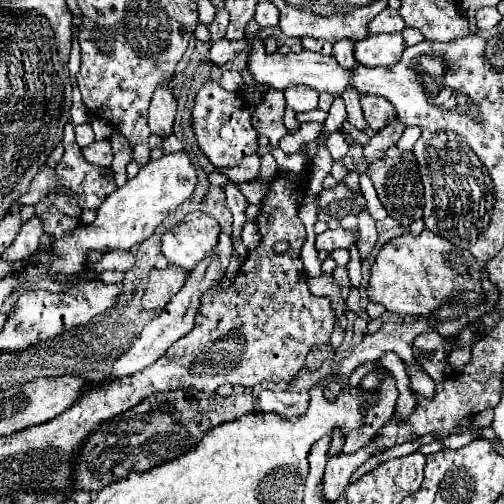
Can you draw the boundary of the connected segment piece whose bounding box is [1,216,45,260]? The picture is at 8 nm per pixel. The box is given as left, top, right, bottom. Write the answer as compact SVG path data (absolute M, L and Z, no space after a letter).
M33 216L31 220L27 220L21 226L19 236L15 238L15 244L11 244L11 248L7 248L7 252L3 252L3 260L23 260L27 256L31 256L31 252L35 252L39 248L39 240L45 234L43 230L43 222L39 216Z

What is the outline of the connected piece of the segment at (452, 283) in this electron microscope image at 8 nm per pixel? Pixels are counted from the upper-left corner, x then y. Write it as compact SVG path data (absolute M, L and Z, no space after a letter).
M427 228L419 236L407 232L389 240L373 260L367 296L371 302L381 304L395 314L427 316L437 310L443 300L455 296L455 292L483 292L481 268L483 264L475 260L471 252L455 248L455 244L451 244L443 236L433 234Z

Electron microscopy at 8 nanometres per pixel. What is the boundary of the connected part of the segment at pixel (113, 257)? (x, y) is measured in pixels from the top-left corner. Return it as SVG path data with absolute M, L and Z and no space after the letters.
M113 250L102 255L101 259L96 263L87 261L85 268L102 273L103 271L121 271L126 272L135 265L135 257L125 250Z

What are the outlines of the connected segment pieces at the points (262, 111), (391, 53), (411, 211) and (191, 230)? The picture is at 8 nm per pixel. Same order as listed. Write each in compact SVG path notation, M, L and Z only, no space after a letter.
M269 90L263 94L261 104L253 110L253 128L269 138L271 148L277 148L279 140L287 134L287 128L283 126L283 114L285 96L279 90Z
M375 34L355 44L355 60L367 66L391 66L399 62L403 50L401 34Z
M393 144L385 152L385 156L381 160L375 160L373 164L369 164L367 174L373 180L375 190L379 194L379 200L383 202L385 210L391 216L395 216L399 220L399 224L409 226L409 224L413 224L415 220L419 220L423 216L423 206L425 206L425 200L423 200L423 182L421 182L419 164L417 164L417 158L415 158L413 150L403 152L397 144Z
M203 212L187 214L177 226L161 236L161 252L169 264L189 272L207 254L207 250L217 244L219 232L221 228L211 216Z

